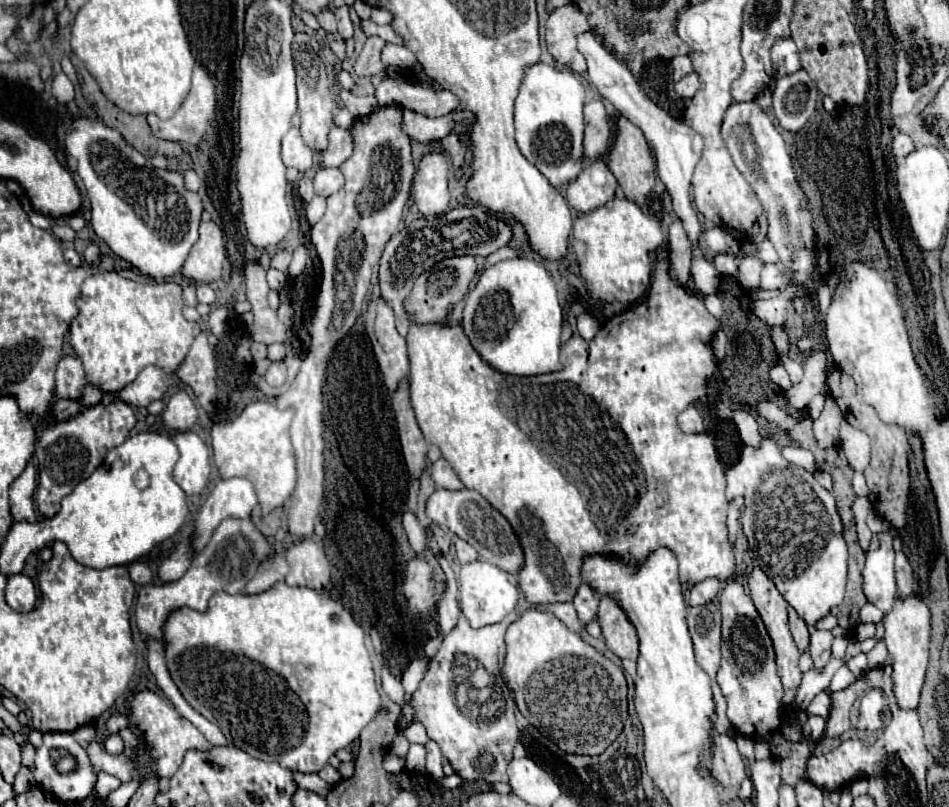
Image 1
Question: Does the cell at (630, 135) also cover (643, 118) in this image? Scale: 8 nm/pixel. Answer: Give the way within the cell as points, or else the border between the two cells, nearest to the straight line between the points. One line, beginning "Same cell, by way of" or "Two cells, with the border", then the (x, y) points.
Two cells, with the border (616, 116), (627, 118), (644, 133), (651, 151), (653, 151), (658, 182)

